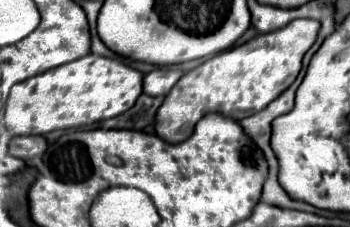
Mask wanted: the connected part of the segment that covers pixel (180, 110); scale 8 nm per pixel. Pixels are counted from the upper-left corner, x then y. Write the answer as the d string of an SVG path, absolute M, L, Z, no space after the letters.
M292 20L288 26L276 32L260 34L250 42L224 50L190 70L160 106L156 114L156 134L170 144L178 144L190 138L194 124L206 112L222 112L228 118L242 120L264 110L296 80L298 72L302 70L302 58L316 42L318 30L320 22L316 20Z

